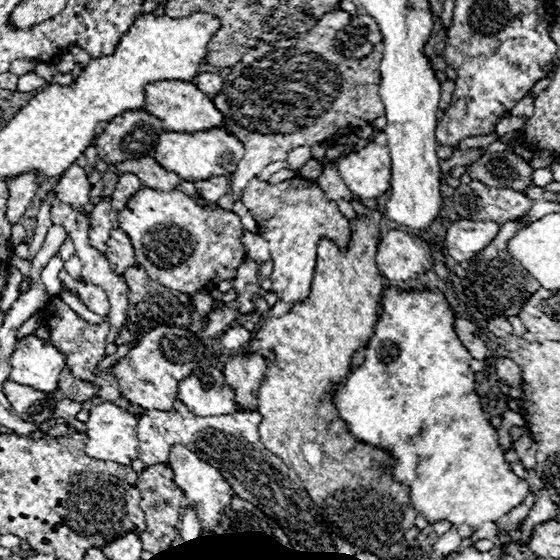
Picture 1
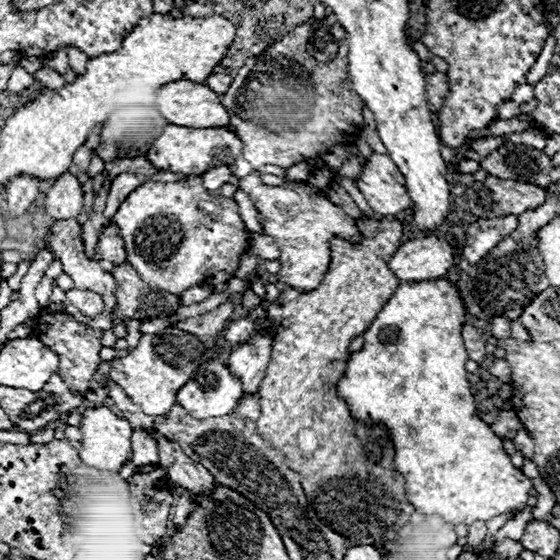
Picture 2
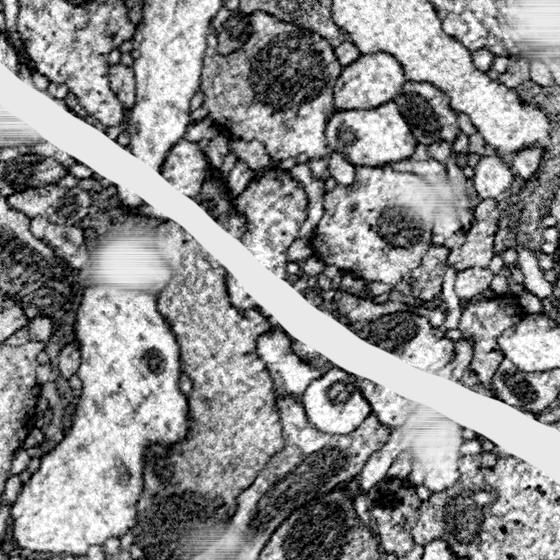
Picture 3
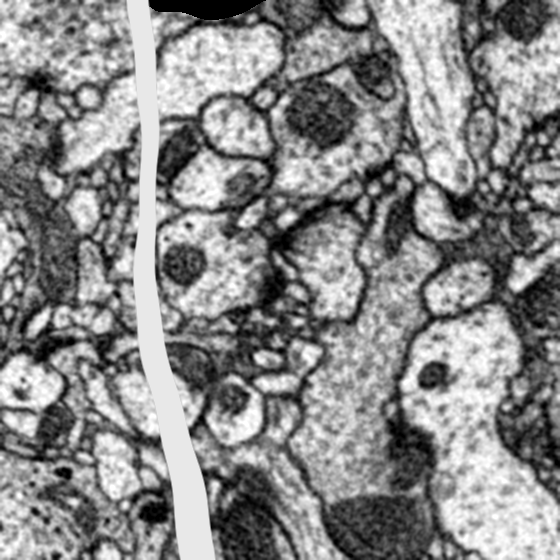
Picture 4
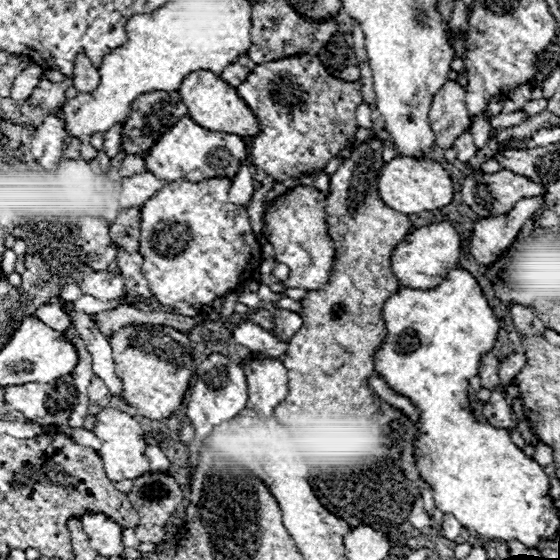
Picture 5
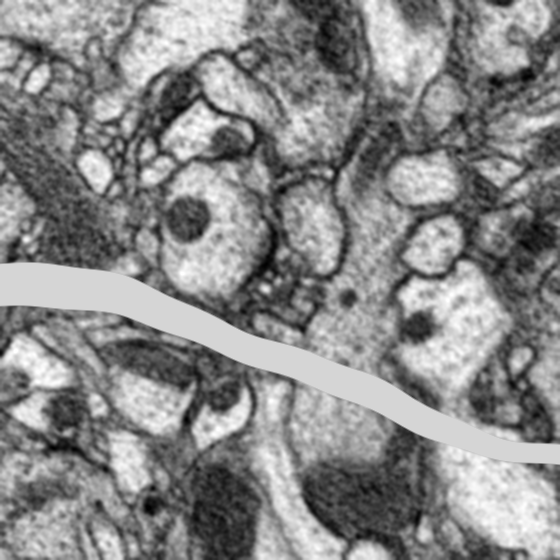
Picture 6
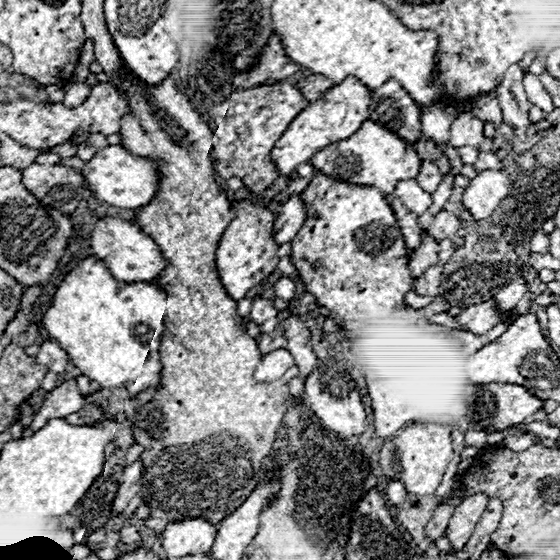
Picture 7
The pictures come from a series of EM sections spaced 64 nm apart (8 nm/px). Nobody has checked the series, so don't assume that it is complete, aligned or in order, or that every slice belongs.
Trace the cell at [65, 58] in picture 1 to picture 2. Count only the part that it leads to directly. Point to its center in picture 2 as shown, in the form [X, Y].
[58, 62]

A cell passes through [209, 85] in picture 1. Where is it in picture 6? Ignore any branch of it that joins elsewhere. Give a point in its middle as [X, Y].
[250, 59]

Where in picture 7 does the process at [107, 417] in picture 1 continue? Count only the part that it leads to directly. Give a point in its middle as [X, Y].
[418, 454]

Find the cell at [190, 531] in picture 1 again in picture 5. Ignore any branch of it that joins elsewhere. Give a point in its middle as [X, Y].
[221, 392]

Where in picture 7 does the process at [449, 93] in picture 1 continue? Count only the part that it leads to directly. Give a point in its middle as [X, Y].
[38, 125]

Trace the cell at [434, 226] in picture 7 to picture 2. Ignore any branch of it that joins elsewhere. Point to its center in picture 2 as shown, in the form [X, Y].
[67, 236]

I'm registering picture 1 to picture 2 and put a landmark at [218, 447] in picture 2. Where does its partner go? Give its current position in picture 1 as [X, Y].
[224, 449]

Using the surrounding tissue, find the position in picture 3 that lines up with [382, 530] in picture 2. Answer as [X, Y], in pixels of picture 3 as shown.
[159, 551]

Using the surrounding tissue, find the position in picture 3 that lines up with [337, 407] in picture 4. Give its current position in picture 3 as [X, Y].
[232, 393]

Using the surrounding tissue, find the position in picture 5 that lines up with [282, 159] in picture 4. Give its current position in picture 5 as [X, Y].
[253, 135]

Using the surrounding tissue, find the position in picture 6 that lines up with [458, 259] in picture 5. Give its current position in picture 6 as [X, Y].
[461, 249]

